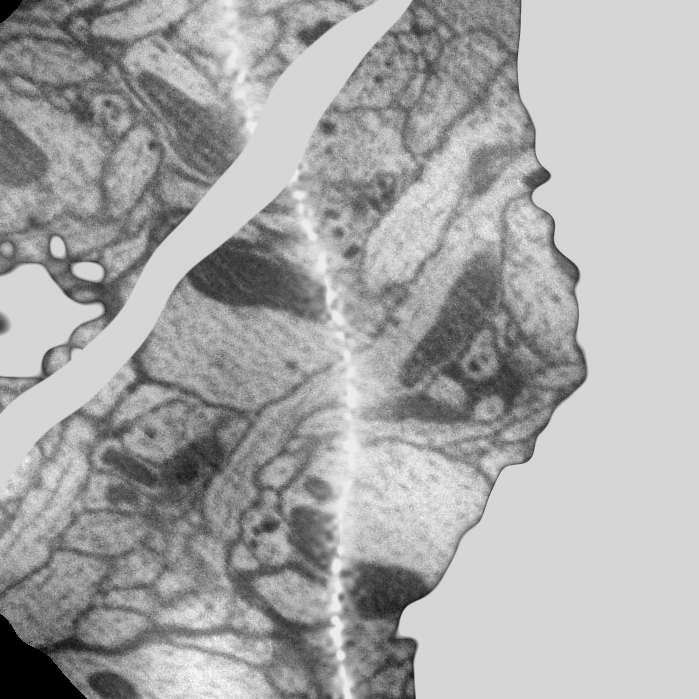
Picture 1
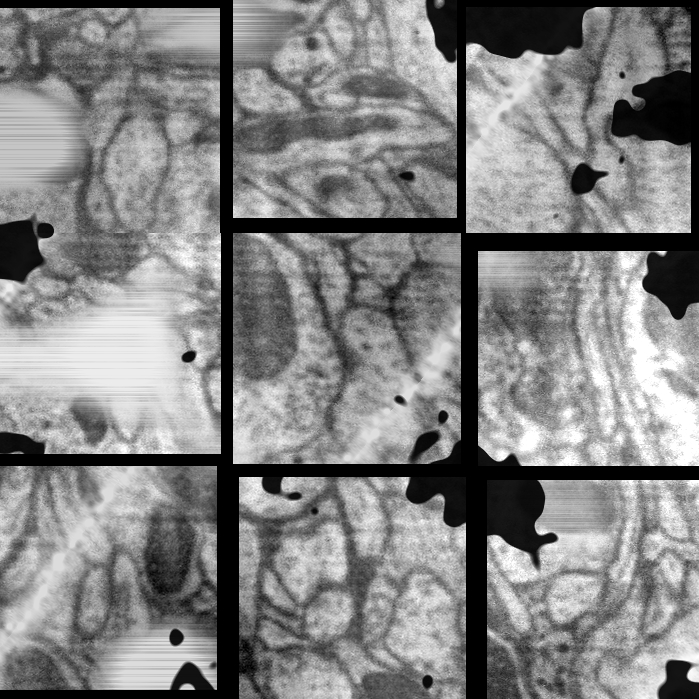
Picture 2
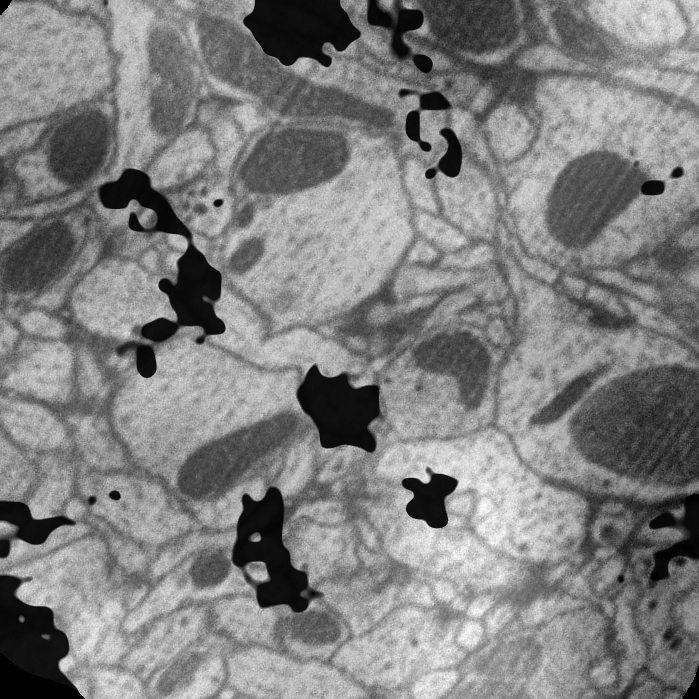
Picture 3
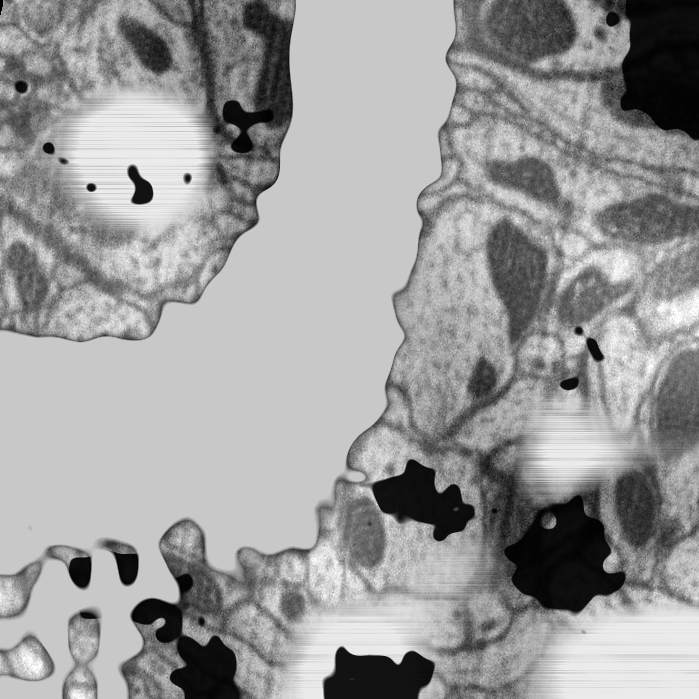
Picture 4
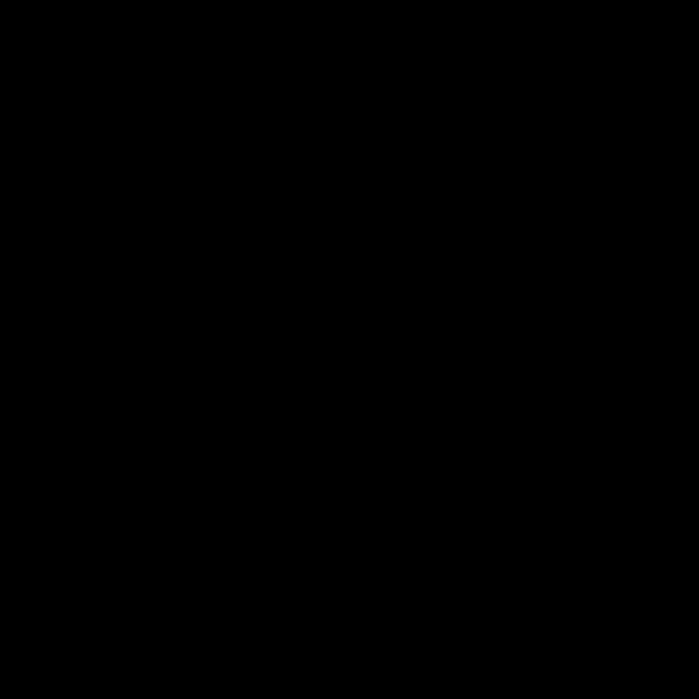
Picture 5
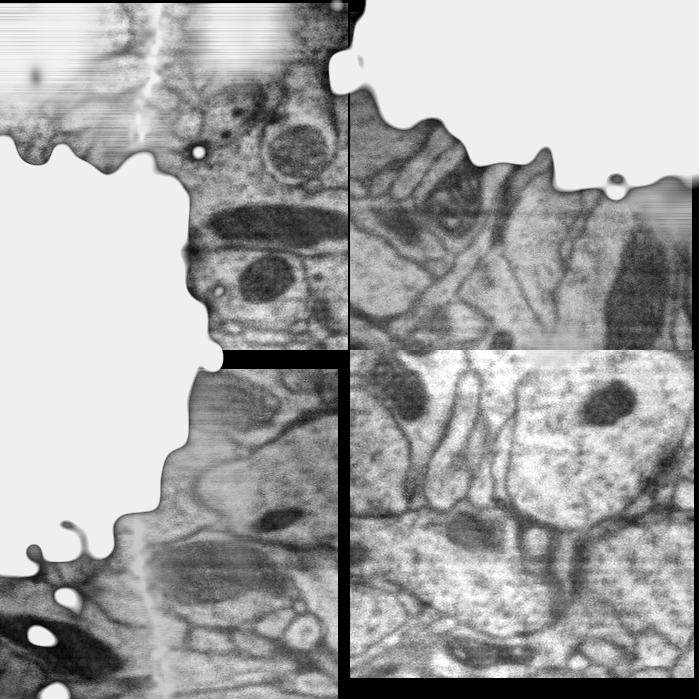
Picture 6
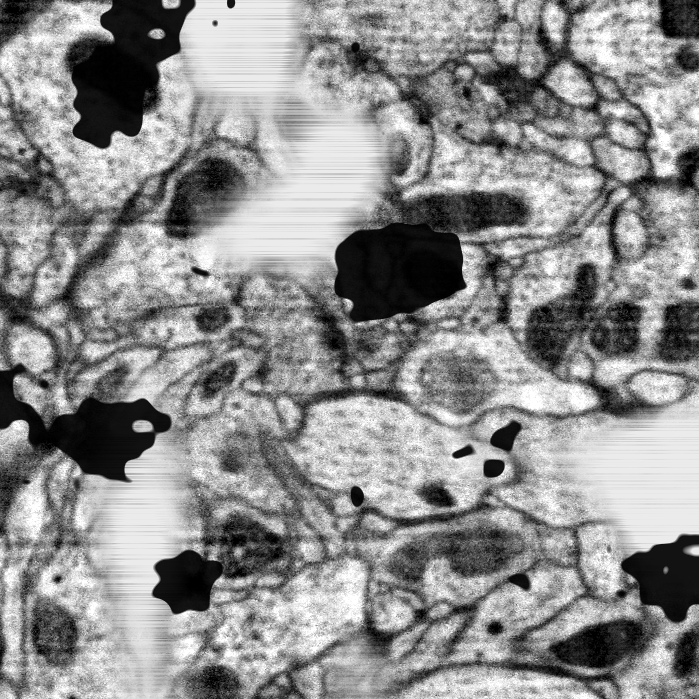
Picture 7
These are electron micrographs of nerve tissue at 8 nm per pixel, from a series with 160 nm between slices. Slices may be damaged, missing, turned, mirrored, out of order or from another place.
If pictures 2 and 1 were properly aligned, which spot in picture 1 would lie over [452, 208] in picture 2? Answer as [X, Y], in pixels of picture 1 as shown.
[46, 539]

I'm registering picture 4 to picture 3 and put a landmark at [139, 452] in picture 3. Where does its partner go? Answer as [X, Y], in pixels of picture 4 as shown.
[426, 571]

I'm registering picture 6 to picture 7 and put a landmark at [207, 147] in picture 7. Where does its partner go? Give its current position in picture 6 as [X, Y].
[486, 485]

